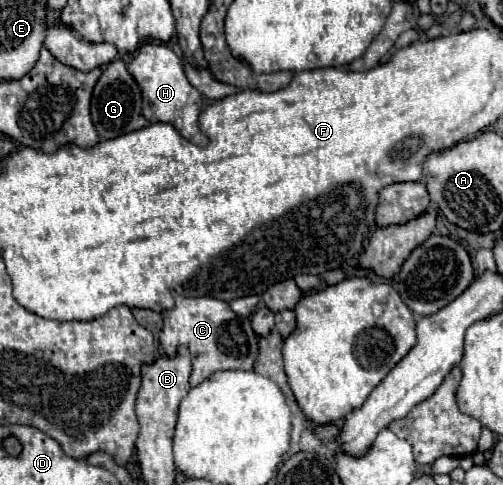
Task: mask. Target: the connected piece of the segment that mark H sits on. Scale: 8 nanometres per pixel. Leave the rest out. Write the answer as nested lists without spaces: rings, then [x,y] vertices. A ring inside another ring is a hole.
[[[146,43],[138,49],[134,59],[128,63],[128,71],[136,79],[142,91],[142,113],[150,123],[170,123],[178,129],[178,133],[196,143],[196,145],[206,145],[210,139],[200,131],[198,127],[198,117],[202,111],[202,95],[188,83],[184,69],[182,69],[182,59],[166,45],[152,45]]]

